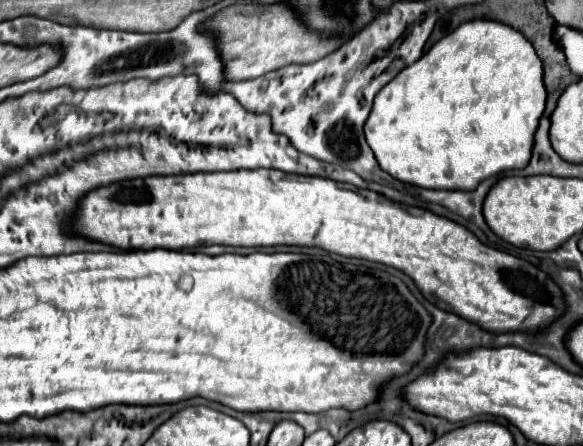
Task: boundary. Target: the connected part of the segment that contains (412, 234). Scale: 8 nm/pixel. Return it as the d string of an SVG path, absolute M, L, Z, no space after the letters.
M276 169L148 177L122 181L120 185L108 185L100 191L96 189L88 193L88 197L80 201L80 217L76 219L76 225L72 225L72 231L84 233L84 237L96 237L96 241L120 249L184 249L200 245L320 247L328 253L366 259L400 269L416 283L420 293L430 303L444 311L452 311L492 333L540 331L564 311L560 287L552 283L544 271L520 257L480 243L472 231L446 217L434 215L422 207L390 201L388 197L368 189L356 189L332 179L292 175Z

